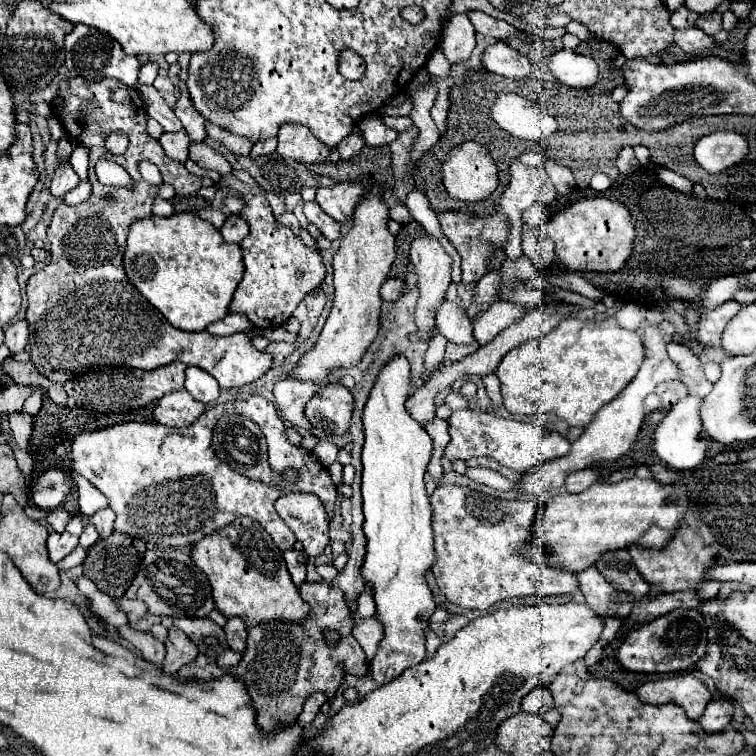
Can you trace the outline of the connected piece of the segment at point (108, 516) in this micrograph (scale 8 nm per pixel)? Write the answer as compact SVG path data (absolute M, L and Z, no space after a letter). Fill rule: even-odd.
M110 507L96 511L88 521L96 527L96 531L100 533L100 537L102 537L102 539L110 537L110 535L112 535L112 531L114 531L114 529L112 529L112 525L114 525L114 511L112 511Z

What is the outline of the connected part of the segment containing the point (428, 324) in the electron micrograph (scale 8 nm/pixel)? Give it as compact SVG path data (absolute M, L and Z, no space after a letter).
M424 235L420 239L416 239L412 245L410 245L410 261L416 269L416 277L418 277L418 293L420 293L420 299L418 299L418 305L416 305L416 313L414 313L414 319L416 319L416 325L418 325L418 331L422 333L428 333L432 335L436 331L436 311L440 307L440 303L444 301L444 295L450 287L450 257L446 255L446 251L442 249L442 245L432 237L432 235Z

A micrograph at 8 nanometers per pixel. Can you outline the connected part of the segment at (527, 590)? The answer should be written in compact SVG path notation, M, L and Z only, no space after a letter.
M440 485L432 493L436 563L432 573L448 603L470 611L486 611L494 603L512 597L568 595L578 589L574 571L540 567L520 555L524 543L532 541L540 503L496 499L460 485Z

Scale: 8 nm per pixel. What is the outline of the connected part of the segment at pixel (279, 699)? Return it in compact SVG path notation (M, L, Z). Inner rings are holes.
M324 581L320 583L302 583L300 595L310 605L310 615L304 625L292 625L284 621L272 621L248 629L248 647L242 655L242 661L232 669L220 669L214 659L206 663L204 655L198 655L188 667L178 671L184 681L212 681L224 675L234 675L244 681L248 695L252 697L256 709L256 727L262 733L280 731L296 723L306 699L312 693L324 693L328 699L334 699L338 687L344 681L344 673L366 676L370 665L366 663L365 653L358 641L350 635L352 631L352 611L344 601L344 595L338 587L332 587ZM324 629L332 629L340 635L336 645L326 645Z

